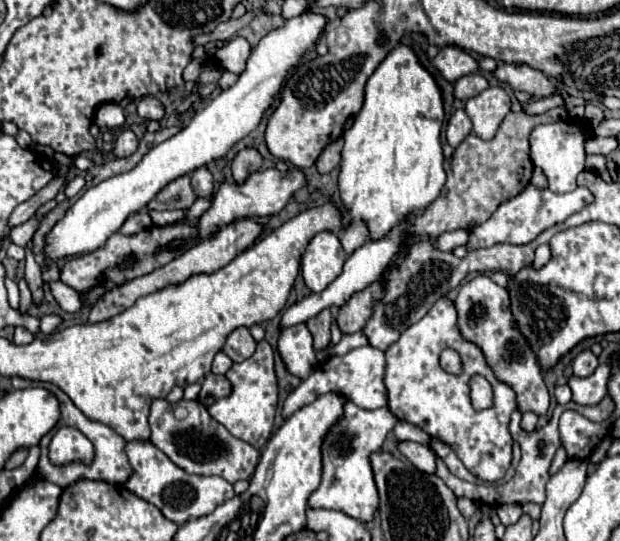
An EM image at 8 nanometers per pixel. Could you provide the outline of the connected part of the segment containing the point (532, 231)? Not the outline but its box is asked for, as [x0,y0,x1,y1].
[467,185,593,251]

